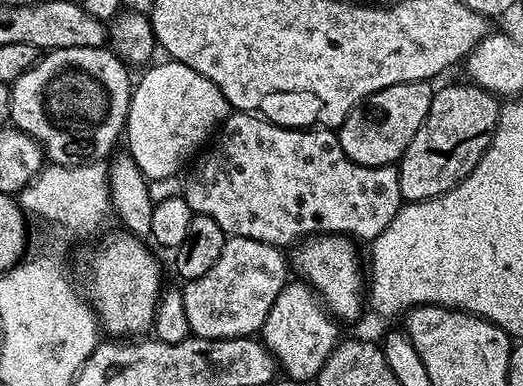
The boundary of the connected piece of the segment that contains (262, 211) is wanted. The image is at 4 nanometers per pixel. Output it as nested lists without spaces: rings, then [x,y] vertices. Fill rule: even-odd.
[[[258,113],[228,114],[227,118],[223,120],[221,126],[218,128],[217,134],[214,136],[210,146],[190,164],[189,170],[182,180],[181,194],[185,202],[191,206],[194,214],[213,217],[213,221],[217,221],[217,225],[221,225],[221,229],[229,237],[232,235],[249,237],[253,241],[268,243],[280,249],[290,248],[292,245],[298,244],[300,241],[313,235],[345,235],[356,241],[362,241],[362,239],[364,241],[373,240],[383,232],[385,225],[389,225],[389,221],[393,221],[393,217],[405,202],[401,197],[401,181],[399,180],[398,166],[370,167],[369,165],[357,165],[341,149],[338,134],[334,130],[282,127],[276,123],[270,123],[268,119],[264,119]]]

